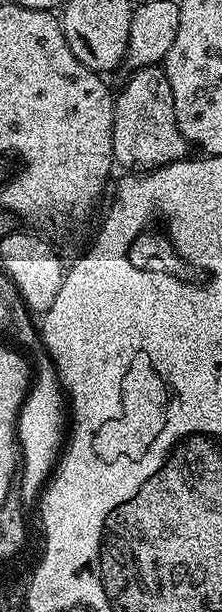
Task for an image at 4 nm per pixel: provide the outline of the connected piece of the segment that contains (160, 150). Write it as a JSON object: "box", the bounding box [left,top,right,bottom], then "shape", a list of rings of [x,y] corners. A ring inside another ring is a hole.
{"box":[112,66,188,174],"shape":[[[138,66],[133,71],[126,85],[117,89],[114,98],[112,150],[114,163],[119,169],[145,174],[177,160],[187,159],[188,141],[176,122],[172,86],[168,86],[165,71],[158,66]]]}

